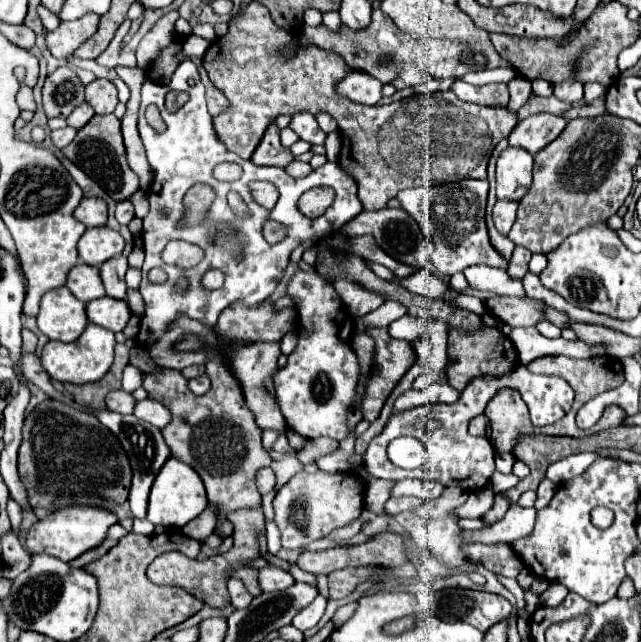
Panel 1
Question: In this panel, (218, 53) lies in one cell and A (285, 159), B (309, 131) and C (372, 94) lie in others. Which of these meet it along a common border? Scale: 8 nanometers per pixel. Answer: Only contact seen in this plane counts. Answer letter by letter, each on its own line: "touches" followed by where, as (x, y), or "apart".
A: touches (261, 138)
B: touches (304, 111)
C: touches (344, 95)

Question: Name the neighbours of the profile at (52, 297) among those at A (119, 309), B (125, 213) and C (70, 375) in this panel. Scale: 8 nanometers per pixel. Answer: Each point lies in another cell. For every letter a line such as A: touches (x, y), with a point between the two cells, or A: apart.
A: touches (86, 314)
B: apart
C: touches (72, 340)

